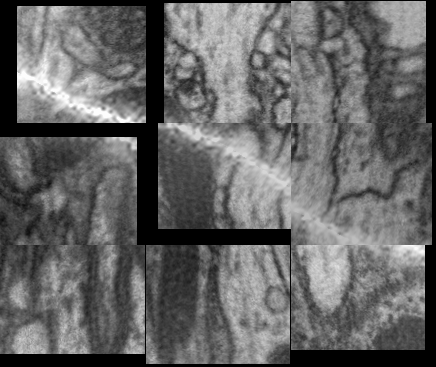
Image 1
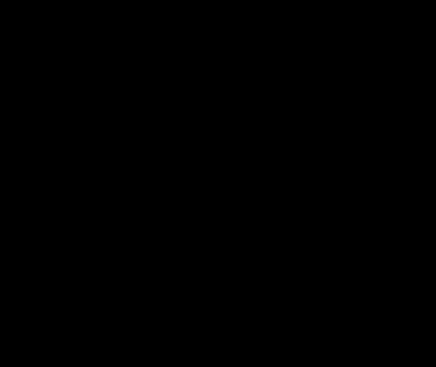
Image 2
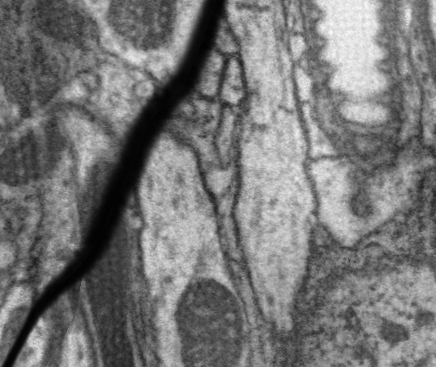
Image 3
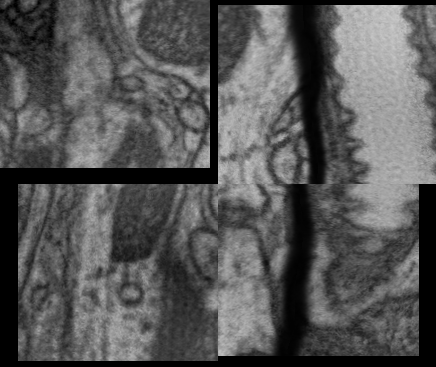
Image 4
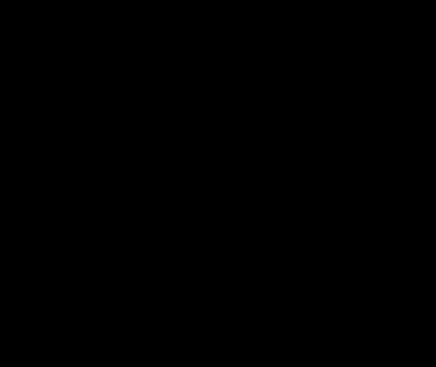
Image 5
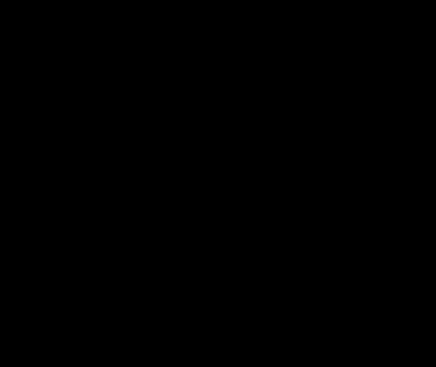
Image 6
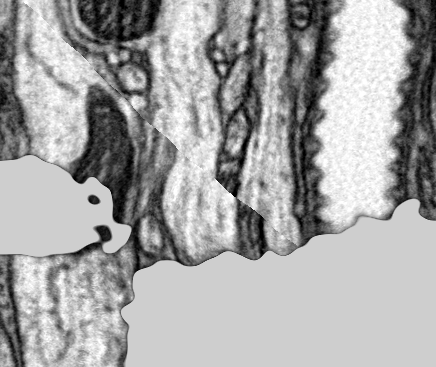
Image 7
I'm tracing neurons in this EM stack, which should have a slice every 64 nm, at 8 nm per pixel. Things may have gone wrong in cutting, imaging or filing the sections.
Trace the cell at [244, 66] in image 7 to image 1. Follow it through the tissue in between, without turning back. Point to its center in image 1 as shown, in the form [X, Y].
[287, 113]

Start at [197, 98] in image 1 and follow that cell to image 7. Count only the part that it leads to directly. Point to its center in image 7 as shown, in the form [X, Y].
[135, 78]

